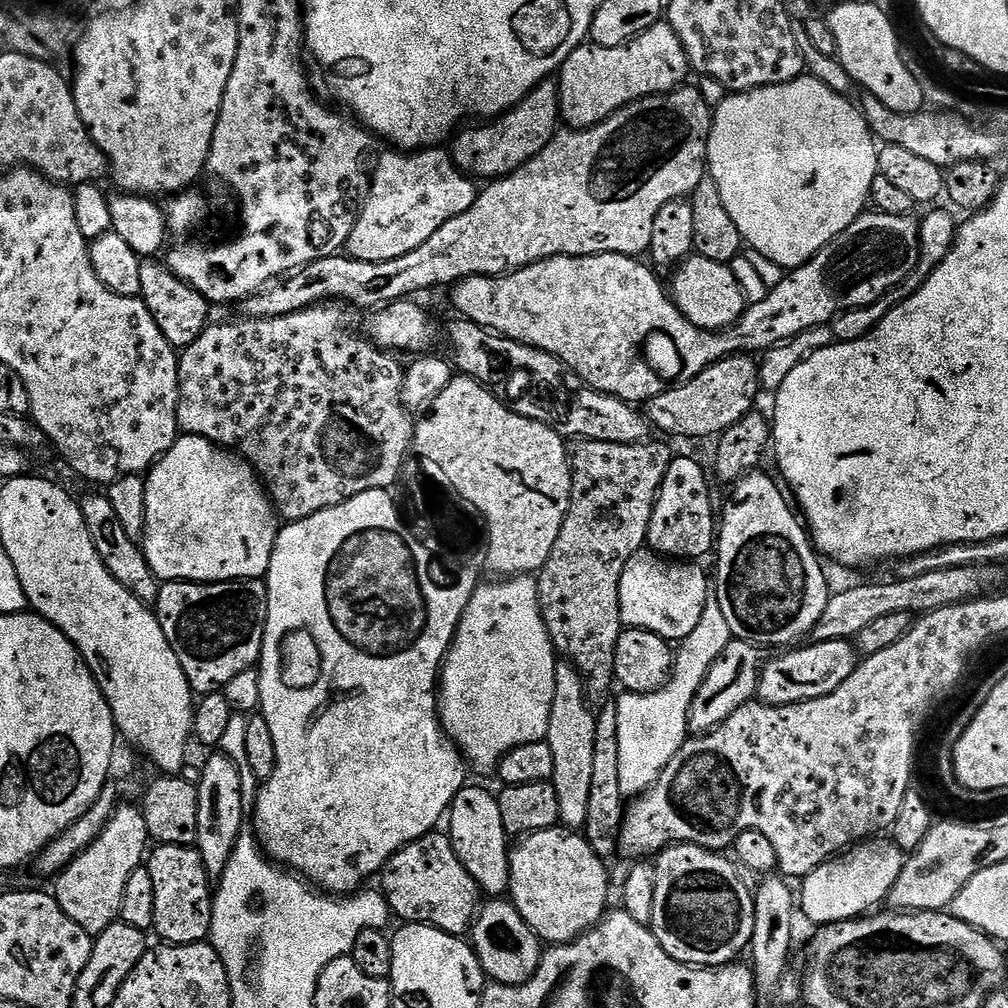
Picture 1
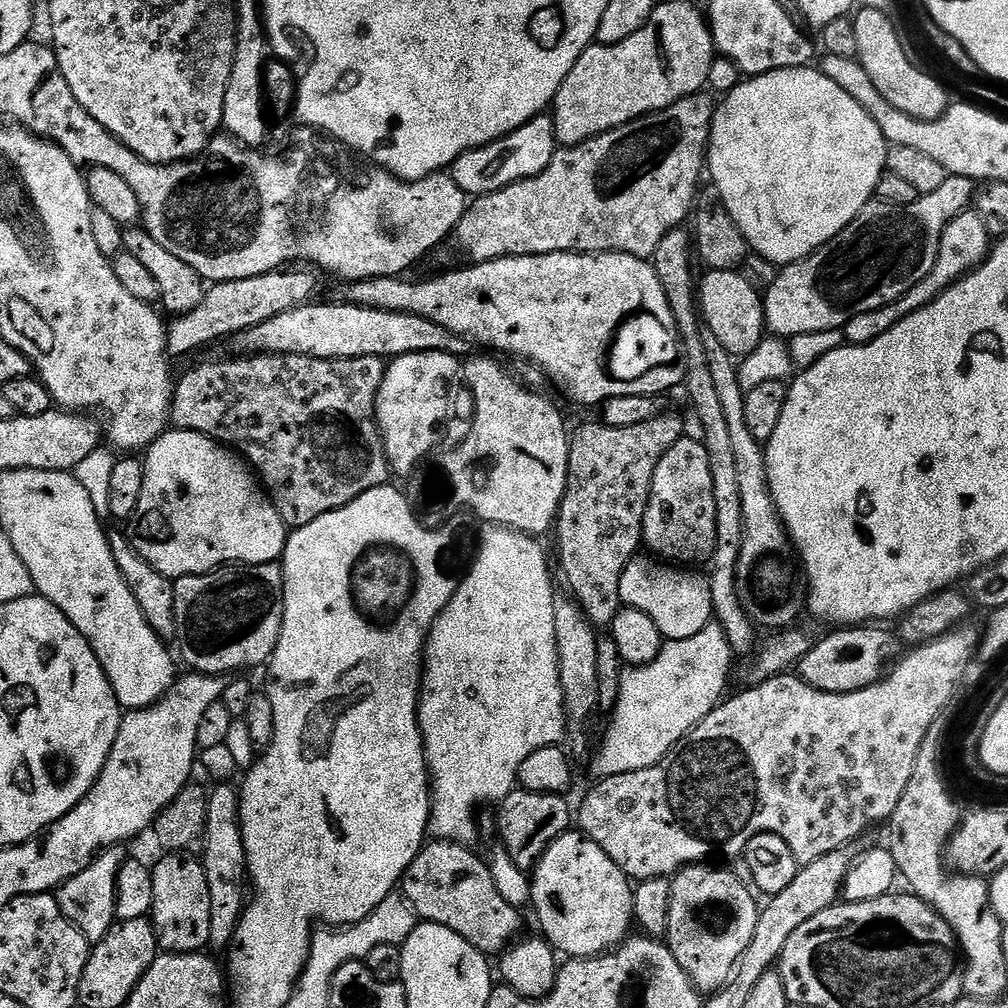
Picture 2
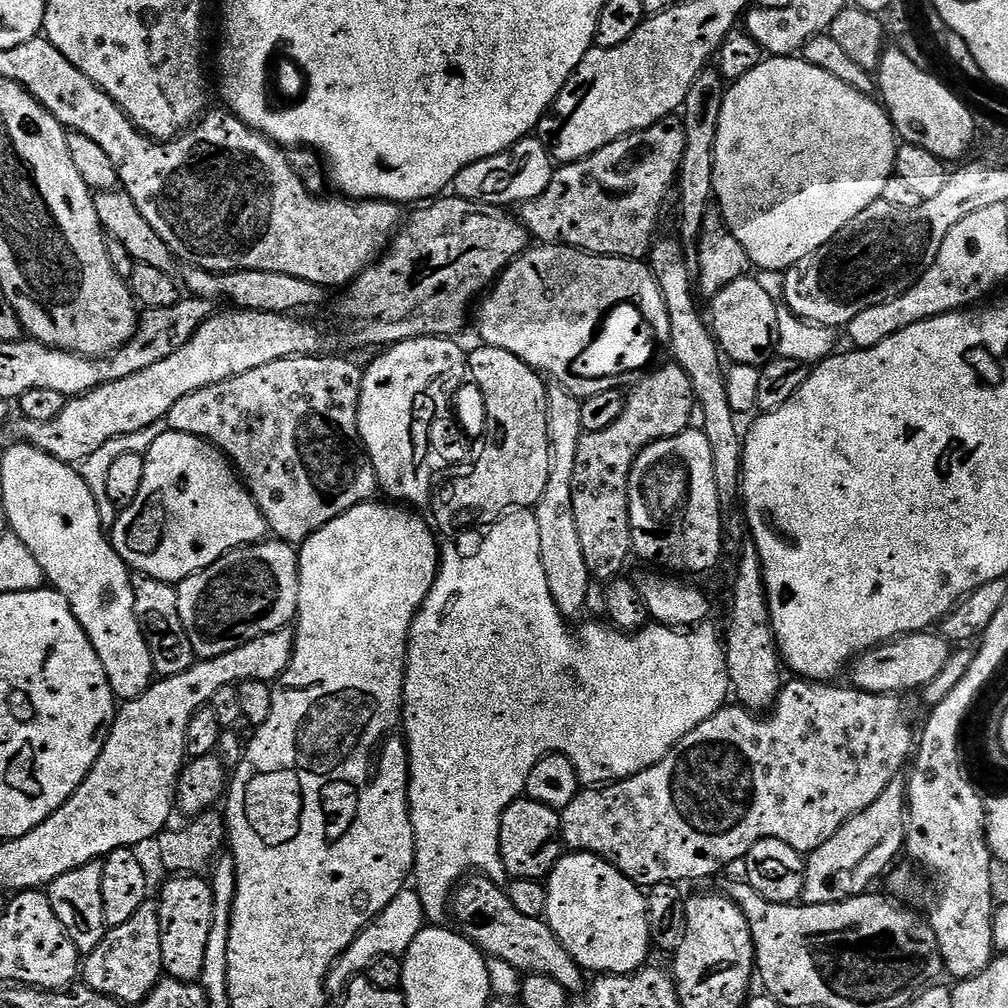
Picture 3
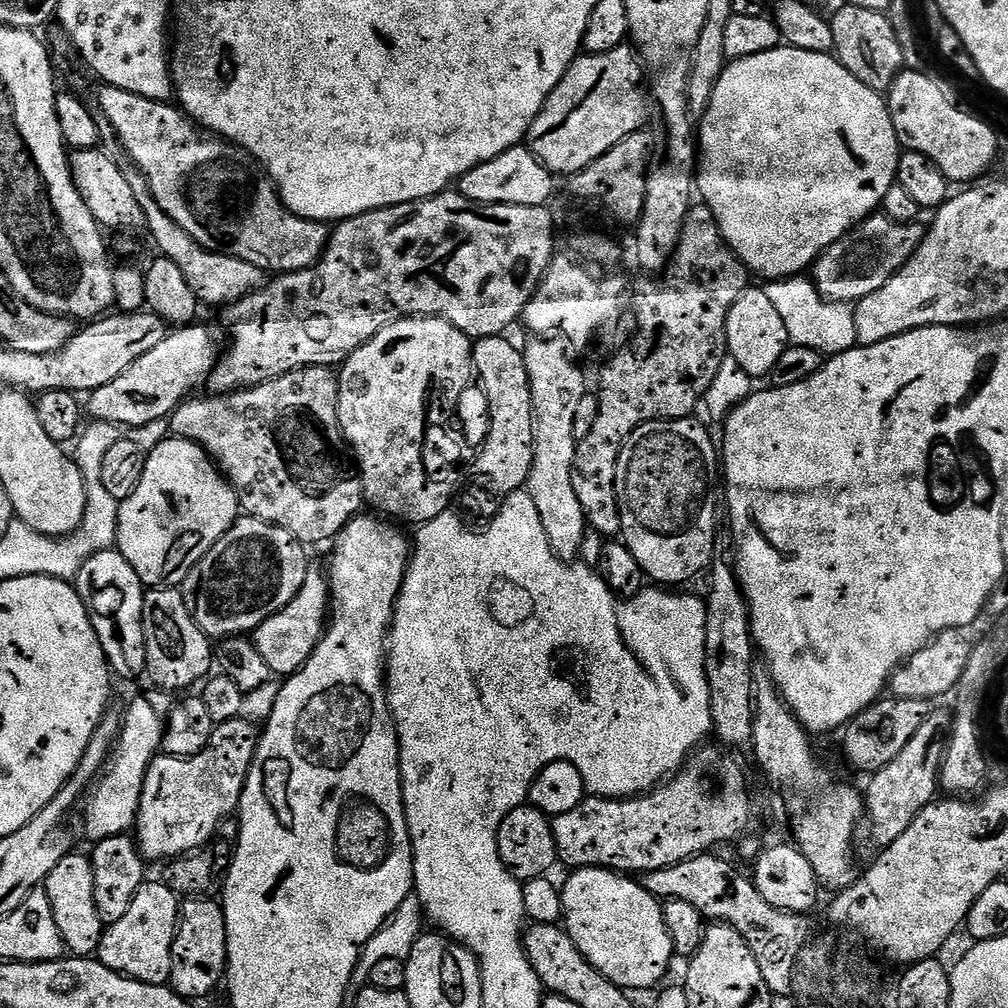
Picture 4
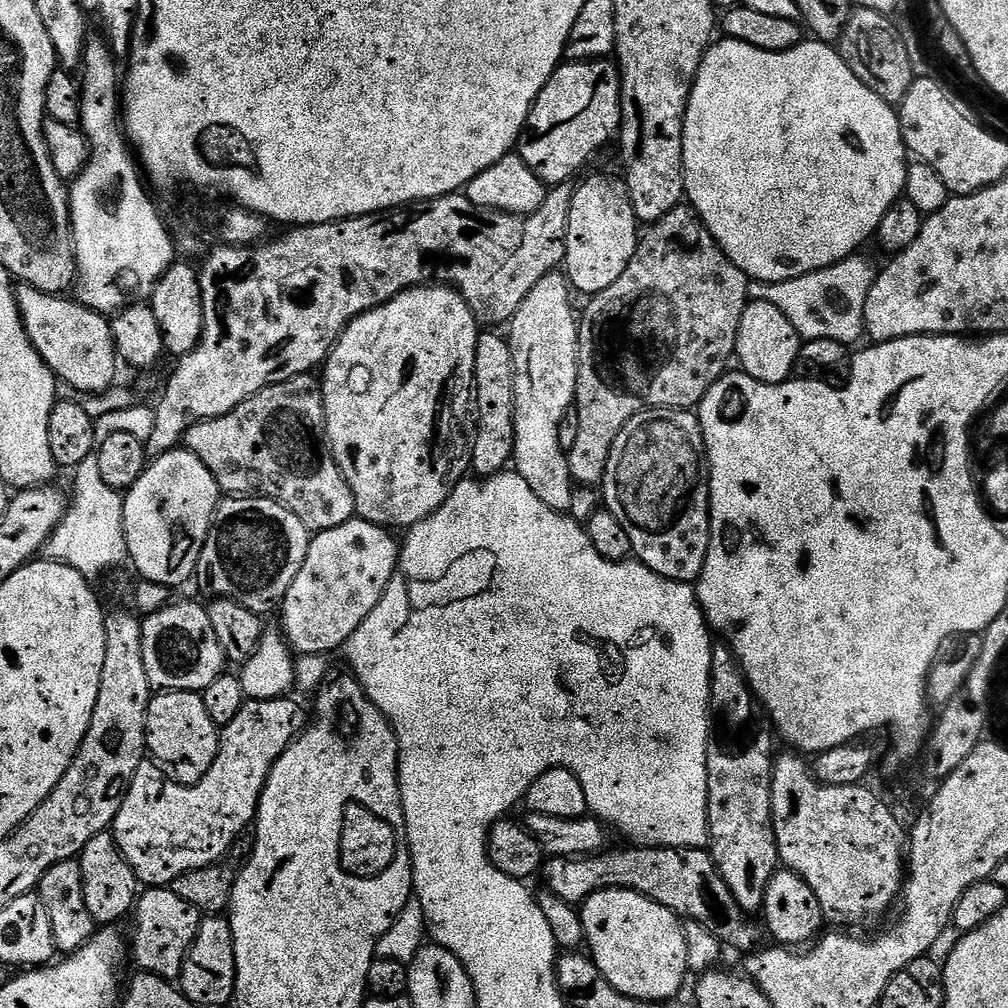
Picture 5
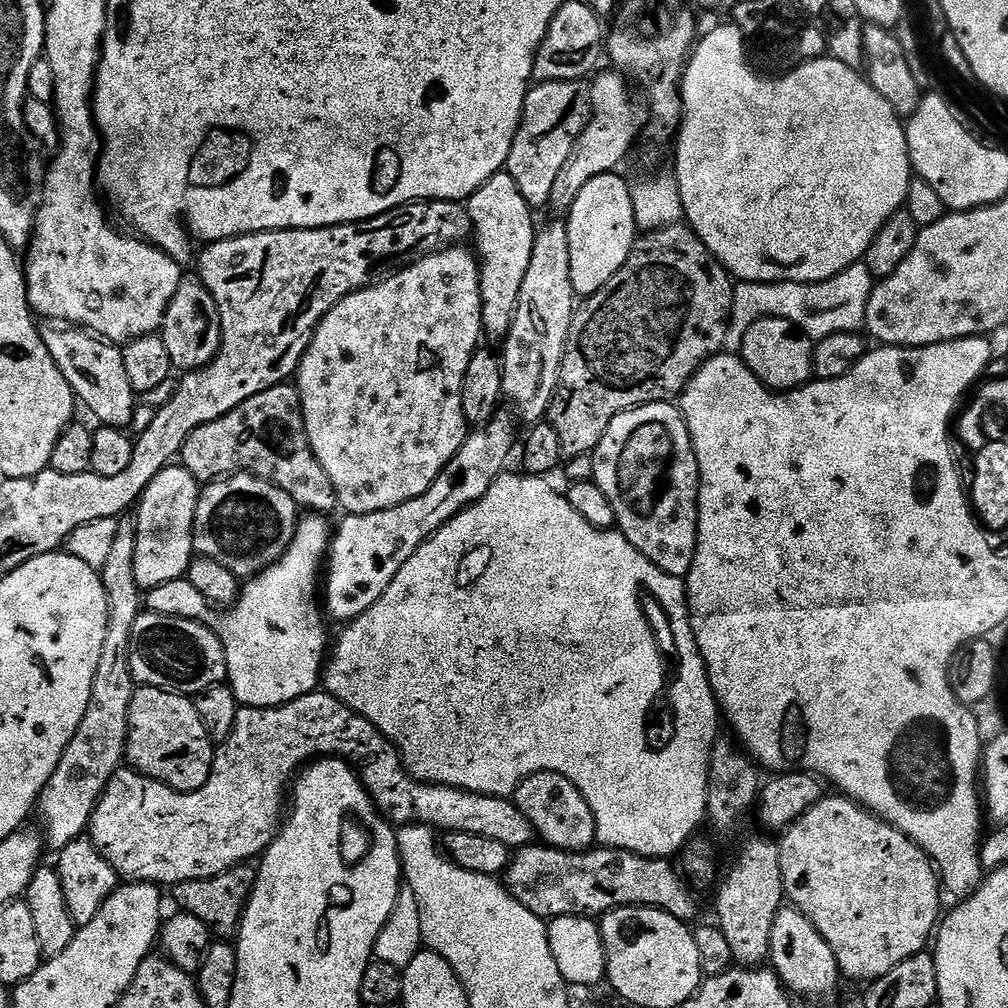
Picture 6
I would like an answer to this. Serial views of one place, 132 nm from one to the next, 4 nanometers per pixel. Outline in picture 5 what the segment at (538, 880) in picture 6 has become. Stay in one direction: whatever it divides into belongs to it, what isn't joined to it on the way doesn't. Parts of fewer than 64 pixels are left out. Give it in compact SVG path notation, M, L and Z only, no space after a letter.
M663 846L627 847L621 852L605 850L597 852L594 856L575 856L574 858L553 856L545 859L542 869L543 887L547 891L553 892L558 898L562 898L562 902L573 906L583 904L586 898L607 888L625 888L658 902L658 906L666 906L666 910L679 916L681 921L693 920L706 926L706 930L710 930L710 934L717 936L725 949L733 948L736 952L748 954L761 947L761 925L757 921L756 925L752 921L755 919L749 913L743 912L738 906L738 902L734 902L734 894L730 894L730 886L726 886L718 866L712 860L711 851L702 848L666 848Z

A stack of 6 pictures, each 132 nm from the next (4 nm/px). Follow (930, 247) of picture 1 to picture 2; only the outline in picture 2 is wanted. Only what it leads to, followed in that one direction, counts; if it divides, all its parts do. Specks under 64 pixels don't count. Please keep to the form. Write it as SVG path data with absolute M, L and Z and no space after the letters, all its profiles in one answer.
M975 211L963 212L961 216L954 218L946 226L938 246L938 258L934 258L934 266L930 266L926 278L922 278L922 282L918 282L910 290L906 290L906 294L902 294L902 298L898 298L873 312L858 314L854 318L850 318L850 322L845 324L842 329L845 341L848 344L869 344L874 342L874 338L882 338L882 334L886 334L886 330L898 326L898 322L902 322L902 318L914 314L919 308L941 296L951 284L967 276L973 268L980 265L989 251L989 234L980 224Z

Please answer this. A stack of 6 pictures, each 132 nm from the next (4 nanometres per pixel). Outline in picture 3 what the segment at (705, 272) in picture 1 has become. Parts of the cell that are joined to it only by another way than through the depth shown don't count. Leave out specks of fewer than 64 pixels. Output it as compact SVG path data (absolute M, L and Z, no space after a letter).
M745 278L738 282L730 282L730 286L726 286L722 289L717 296L711 297L710 304L712 304L712 320L710 316L710 327L712 335L716 338L716 343L720 345L721 353L725 357L728 356L736 364L756 364L755 366L763 366L773 359L776 352L776 335L778 334L778 310L776 309L777 301L770 298L770 294L766 294L766 290L762 290L762 286L758 286L758 282L754 278Z

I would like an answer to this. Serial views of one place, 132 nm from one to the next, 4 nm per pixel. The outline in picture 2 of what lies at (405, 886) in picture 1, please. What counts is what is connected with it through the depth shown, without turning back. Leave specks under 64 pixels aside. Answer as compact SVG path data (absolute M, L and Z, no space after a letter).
M433 839L431 842L425 843L414 858L414 862L410 862L410 866L406 870L402 881L402 896L408 907L416 913L421 921L446 926L450 930L454 930L454 934L458 934L466 942L470 942L470 946L474 946L485 956L496 958L517 939L516 931L520 928L521 913L512 908L510 902L503 900L498 894L485 861L479 860L471 852L472 850L471 847L450 840Z

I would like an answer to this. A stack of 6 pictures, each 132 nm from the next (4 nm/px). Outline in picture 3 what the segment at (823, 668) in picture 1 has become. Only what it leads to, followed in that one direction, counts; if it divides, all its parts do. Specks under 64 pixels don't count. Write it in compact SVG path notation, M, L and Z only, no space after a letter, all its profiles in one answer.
M935 631L909 632L907 636L898 636L881 644L879 648L871 648L869 652L855 657L850 668L851 687L861 692L881 694L919 693L930 682L934 682L938 674L942 674L942 666L946 666L952 651L949 641Z

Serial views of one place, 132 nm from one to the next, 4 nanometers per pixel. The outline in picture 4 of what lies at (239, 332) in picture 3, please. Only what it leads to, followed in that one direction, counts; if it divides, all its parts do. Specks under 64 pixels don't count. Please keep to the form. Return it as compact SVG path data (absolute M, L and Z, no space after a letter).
M200 322L177 327L175 330L169 331L168 336L162 338L162 342L154 350L142 354L142 358L138 358L138 362L133 362L129 368L122 370L122 374L118 374L118 378L114 378L114 382L94 390L86 400L87 415L93 421L101 420L107 424L115 424L124 430L146 426L159 419L169 419L177 406L189 399L195 393L192 391L199 384L201 387L207 381L208 374L215 368L217 359L216 336L210 329L203 328Z

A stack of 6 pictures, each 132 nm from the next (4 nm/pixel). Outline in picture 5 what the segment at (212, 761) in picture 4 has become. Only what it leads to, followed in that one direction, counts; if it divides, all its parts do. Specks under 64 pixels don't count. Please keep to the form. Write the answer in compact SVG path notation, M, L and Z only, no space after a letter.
M292 698L248 700L242 710L238 710L234 722L223 725L220 749L202 782L194 785L177 784L161 765L155 762L140 764L110 829L118 850L134 870L137 881L144 886L163 888L172 885L174 878L190 870L205 868L221 860L231 850L233 842L241 839L247 833L244 832L247 828L249 831L253 827L260 795L274 762L278 762L280 755L305 727L306 716L304 720L303 710Z

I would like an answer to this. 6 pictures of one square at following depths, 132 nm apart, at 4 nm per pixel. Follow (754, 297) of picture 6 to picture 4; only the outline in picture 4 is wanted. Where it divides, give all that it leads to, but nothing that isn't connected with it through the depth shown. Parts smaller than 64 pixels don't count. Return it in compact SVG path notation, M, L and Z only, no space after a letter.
M799 275L787 280L773 280L765 283L763 290L766 298L770 298L771 304L778 309L778 314L786 325L786 334L793 345L818 350L828 358L857 347L853 305L828 300L811 279Z

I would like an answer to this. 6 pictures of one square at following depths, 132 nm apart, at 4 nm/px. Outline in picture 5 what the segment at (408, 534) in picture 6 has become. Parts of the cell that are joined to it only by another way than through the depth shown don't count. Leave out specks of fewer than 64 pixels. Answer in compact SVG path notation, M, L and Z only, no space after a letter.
M353 518L309 539L306 562L302 562L298 578L290 582L290 590L286 590L278 608L279 627L293 653L327 657L335 648L343 649L350 634L362 626L366 614L378 606L400 561L402 544L392 536L387 528Z

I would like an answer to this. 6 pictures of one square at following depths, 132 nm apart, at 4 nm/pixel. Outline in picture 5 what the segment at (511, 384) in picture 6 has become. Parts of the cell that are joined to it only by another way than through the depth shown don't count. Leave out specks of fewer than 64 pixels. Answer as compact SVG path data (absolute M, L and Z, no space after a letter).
M563 271L546 274L546 278L542 278L542 282L538 282L538 286L530 290L530 294L526 294L526 302L518 306L514 318L506 328L510 354L514 358L514 450L511 463L515 472L526 478L530 490L534 490L534 494L538 494L538 498L542 498L546 506L562 513L569 511L574 489L568 454L558 442L558 426L562 418L566 418L566 414L573 411L578 382L580 326L577 313L572 313L572 296L574 297L573 289Z

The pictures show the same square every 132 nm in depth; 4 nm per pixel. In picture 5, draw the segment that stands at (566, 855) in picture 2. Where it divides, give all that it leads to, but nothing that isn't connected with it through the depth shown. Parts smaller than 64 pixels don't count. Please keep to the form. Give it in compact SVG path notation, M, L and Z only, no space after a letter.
M607 888L601 892L596 892L590 898L586 898L583 904L579 905L580 921L584 927L584 938L586 941L587 951L590 953L590 959L593 964L598 966L598 970L606 978L606 982L610 986L614 986L624 996L629 996L635 1000L651 1000L659 1002L659 1000L668 1000L671 996L676 996L680 992L680 987L684 984L684 979L690 976L688 967L686 966L686 938L684 937L684 925L679 916L675 916L670 910L666 910L666 906L658 906L658 902L654 902L650 898L646 898L637 892L631 892L625 888Z

